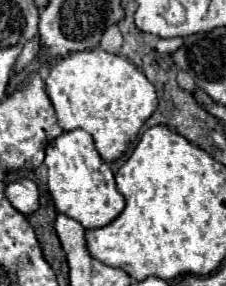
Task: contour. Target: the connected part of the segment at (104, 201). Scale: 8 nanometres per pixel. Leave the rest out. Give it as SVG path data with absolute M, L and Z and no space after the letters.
M84 129L64 131L46 147L44 165L48 167L48 191L56 209L76 219L84 229L98 229L114 221L124 209L124 197L116 189L114 173L98 155L92 137Z

